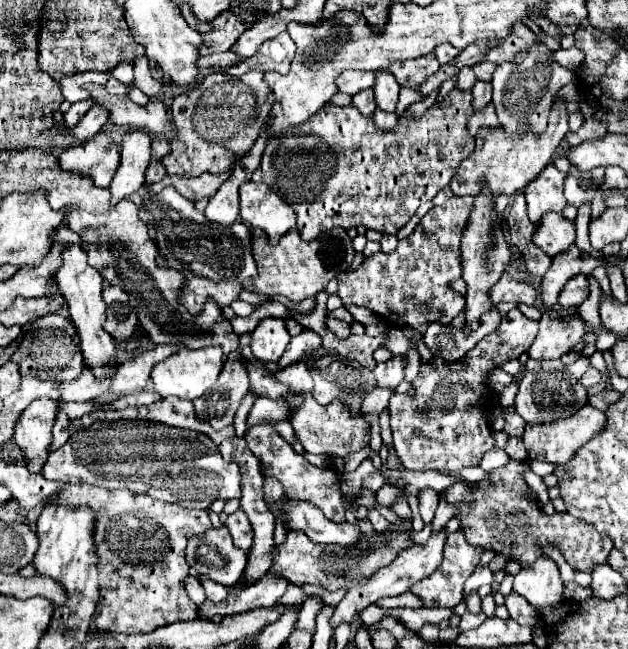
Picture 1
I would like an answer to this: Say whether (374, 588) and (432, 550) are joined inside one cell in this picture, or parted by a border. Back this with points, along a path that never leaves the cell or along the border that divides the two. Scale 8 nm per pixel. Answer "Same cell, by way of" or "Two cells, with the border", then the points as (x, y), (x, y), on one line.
Same cell, by way of (403, 570)

